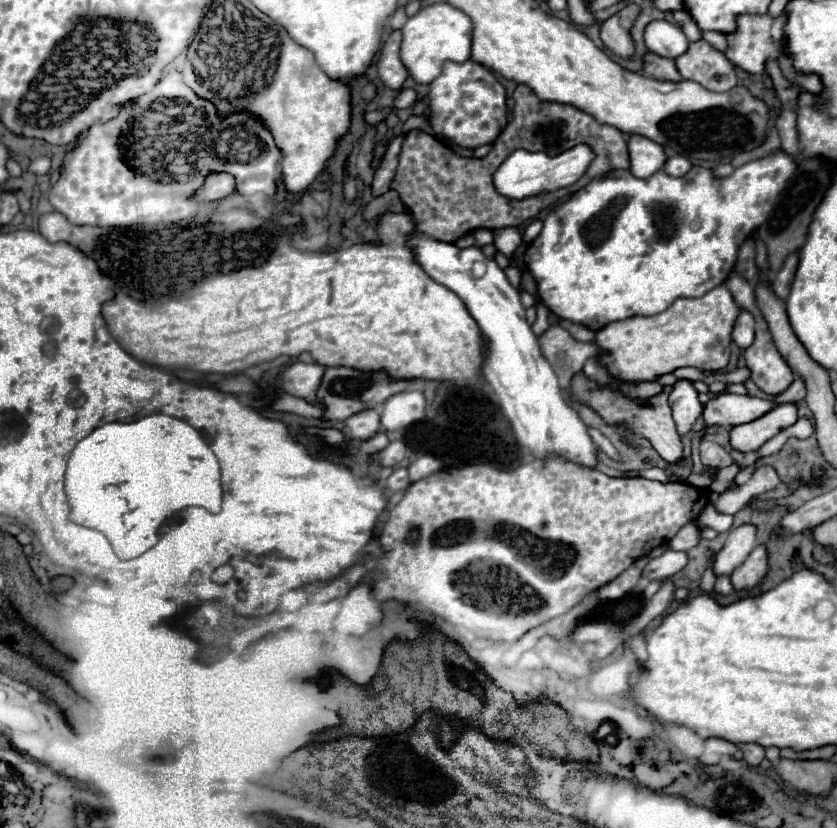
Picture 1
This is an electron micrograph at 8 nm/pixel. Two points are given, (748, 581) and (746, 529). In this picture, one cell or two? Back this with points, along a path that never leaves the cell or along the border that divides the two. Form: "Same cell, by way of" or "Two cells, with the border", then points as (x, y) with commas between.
Two cells, with the border (730, 576), (739, 566), (741, 566), (741, 564), (743, 564), (743, 562), (745, 562), (745, 560), (747, 560), (749, 554), (756, 548), (757, 544)

